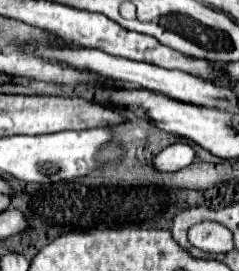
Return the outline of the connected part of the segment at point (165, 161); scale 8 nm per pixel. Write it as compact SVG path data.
M174 143L174 145L168 145L166 149L162 149L154 157L152 167L162 173L172 173L172 171L180 171L180 169L188 167L192 161L194 161L192 147L186 143Z

